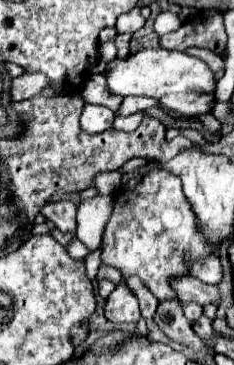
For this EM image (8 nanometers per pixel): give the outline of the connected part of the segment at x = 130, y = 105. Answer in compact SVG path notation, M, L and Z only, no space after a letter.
M128 96L122 100L120 108L116 110L118 116L130 116L134 112L140 112L140 110L148 110L150 106L158 106L156 100L152 98L144 98L144 96Z

